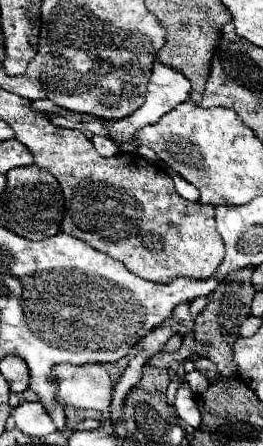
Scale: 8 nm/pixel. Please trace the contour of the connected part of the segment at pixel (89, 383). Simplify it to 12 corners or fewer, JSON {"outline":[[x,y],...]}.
{"outline":[[101,364],[53,368],[65,406],[109,412],[113,382]]}

